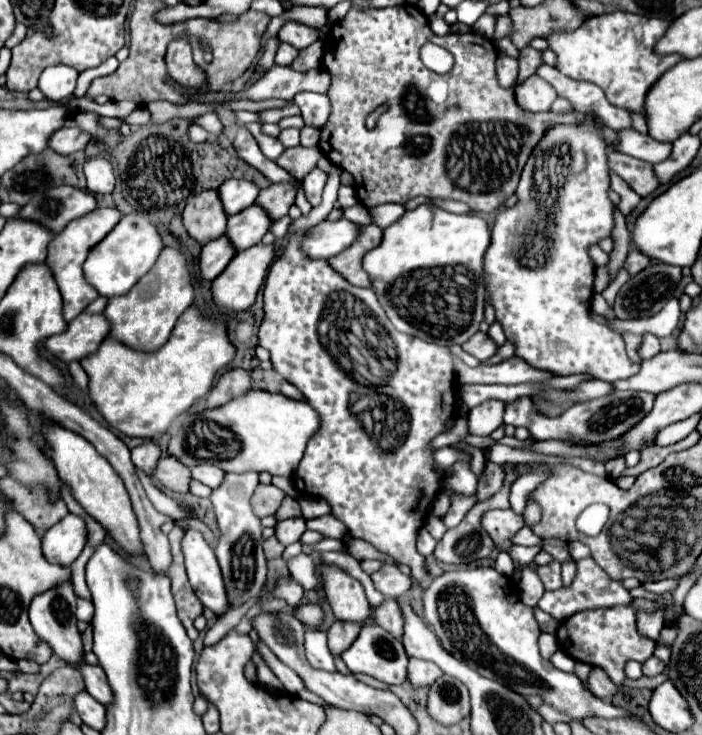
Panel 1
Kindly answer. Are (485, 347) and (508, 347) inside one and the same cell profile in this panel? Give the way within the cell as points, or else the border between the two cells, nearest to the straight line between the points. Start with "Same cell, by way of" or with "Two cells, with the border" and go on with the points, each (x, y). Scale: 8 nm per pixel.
Two cells, with the border (482, 362), (491, 358), (492, 356), (495, 356), (500, 347)

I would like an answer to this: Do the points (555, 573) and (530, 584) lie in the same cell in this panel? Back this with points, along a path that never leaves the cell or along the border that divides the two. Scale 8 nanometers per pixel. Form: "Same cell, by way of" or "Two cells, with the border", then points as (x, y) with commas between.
Two cells, with the border (536, 565), (536, 573), (539, 575), (539, 578), (541, 579), (541, 582), (543, 583), (544, 589), (546, 591)

